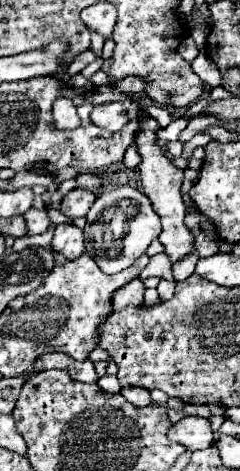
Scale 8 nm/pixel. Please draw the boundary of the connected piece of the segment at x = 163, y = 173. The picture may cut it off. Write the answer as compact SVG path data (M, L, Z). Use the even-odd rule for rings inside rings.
M141 118L141 128L135 136L137 140L137 150L143 158L143 162L139 164L139 176L141 176L141 192L151 200L153 210L157 212L157 216L161 218L161 234L159 234L159 242L165 246L165 254L169 256L171 262L179 262L185 256L195 252L195 238L191 234L191 230L183 224L183 218L187 214L187 206L181 200L181 180L183 180L183 170L175 168L171 164L171 160L163 154L159 140L157 140L157 124L151 118Z

